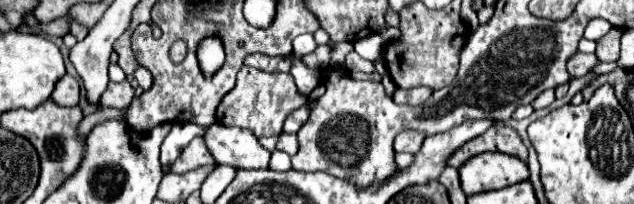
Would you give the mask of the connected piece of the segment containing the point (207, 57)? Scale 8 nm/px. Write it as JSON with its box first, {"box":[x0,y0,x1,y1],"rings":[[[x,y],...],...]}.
{"box":[198,35,224,75],"rings":[[[210,35],[208,39],[204,37],[200,43],[198,43],[198,61],[200,61],[200,69],[202,69],[202,75],[214,75],[222,63],[224,63],[224,45],[222,45],[222,39],[216,37],[216,35]]]}

